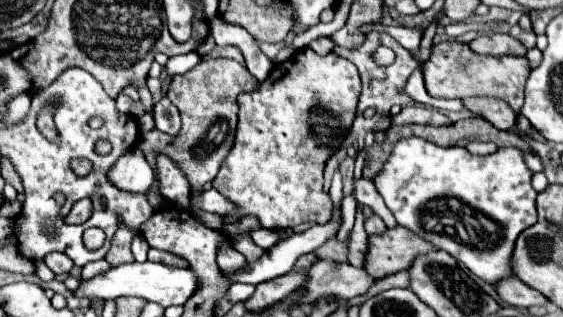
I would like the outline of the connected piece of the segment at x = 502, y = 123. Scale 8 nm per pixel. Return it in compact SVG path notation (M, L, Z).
M465 98L463 102L471 112L485 116L491 124L501 130L511 130L515 124L513 110L499 98Z

